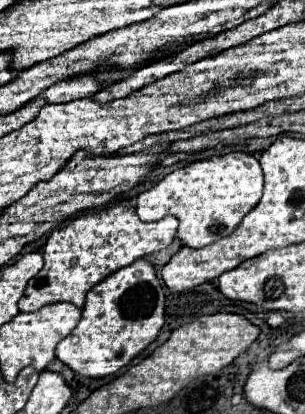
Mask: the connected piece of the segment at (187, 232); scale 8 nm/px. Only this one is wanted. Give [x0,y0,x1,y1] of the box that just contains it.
[136,152,264,248]

